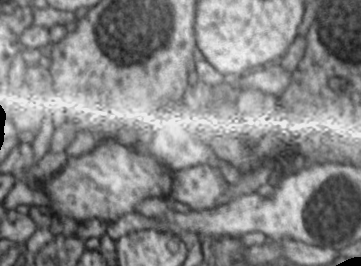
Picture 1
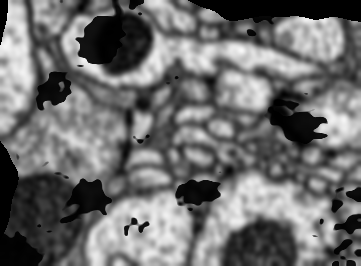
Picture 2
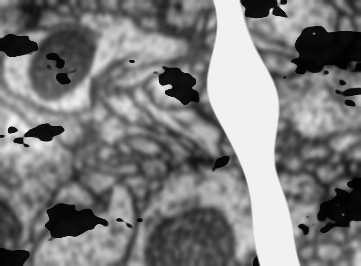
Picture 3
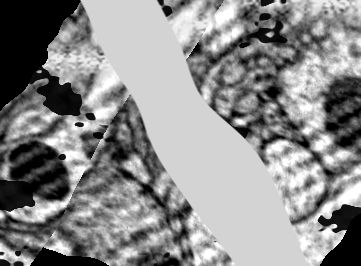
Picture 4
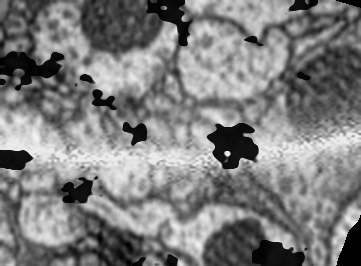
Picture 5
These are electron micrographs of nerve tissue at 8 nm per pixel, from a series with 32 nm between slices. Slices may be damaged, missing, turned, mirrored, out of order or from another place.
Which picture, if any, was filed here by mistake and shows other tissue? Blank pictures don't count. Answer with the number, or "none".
none

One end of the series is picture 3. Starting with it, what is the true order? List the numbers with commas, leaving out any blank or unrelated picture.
3, 1, 5, 4, 2

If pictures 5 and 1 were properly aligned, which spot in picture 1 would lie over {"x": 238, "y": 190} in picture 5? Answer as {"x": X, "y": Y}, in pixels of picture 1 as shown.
{"x": 312, "y": 154}

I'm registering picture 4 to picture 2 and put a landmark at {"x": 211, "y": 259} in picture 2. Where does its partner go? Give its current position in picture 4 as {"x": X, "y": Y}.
{"x": 338, "y": 153}

